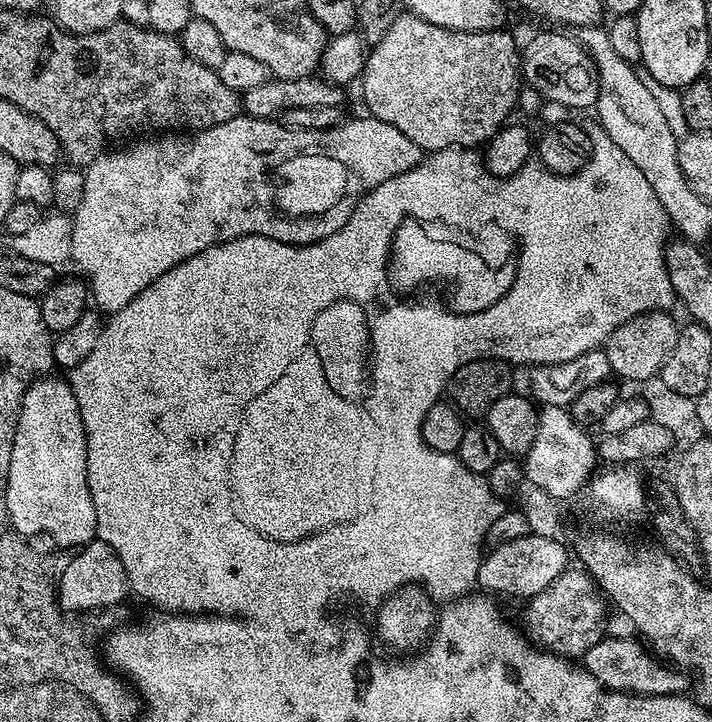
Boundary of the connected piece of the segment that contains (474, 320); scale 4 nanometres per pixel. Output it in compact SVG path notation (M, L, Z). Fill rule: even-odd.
M599 126L593 127L590 135L592 138L592 156L588 159L587 164L585 164L583 168L578 169L570 176L559 176L556 172L552 172L539 162L529 162L523 164L513 176L501 178L499 176L493 176L492 173L488 171L481 153L480 156L478 154L479 151L470 148L442 148L439 151L433 151L431 154L425 155L420 163L414 165L410 170L406 170L394 178L386 178L386 182L374 186L374 190L367 192L365 196L356 203L355 210L350 214L348 221L344 223L342 228L326 238L322 238L313 244L299 245L278 242L274 238L266 238L265 236L239 236L236 240L227 240L224 244L215 244L206 250L194 254L190 258L186 258L178 266L166 270L166 274L159 276L154 283L150 286L146 286L144 290L139 292L130 303L126 306L122 306L122 310L111 313L111 315L107 317L106 323L101 327L98 342L94 342L94 350L90 350L90 354L86 354L86 358L82 362L78 362L75 368L71 369L70 383L72 385L74 397L77 399L78 410L81 412L81 418L85 428L86 478L89 482L90 494L93 496L94 511L97 515L96 535L102 542L108 543L111 550L114 550L118 558L121 559L122 566L125 567L127 587L131 589L133 593L136 591L146 603L153 604L151 606L153 609L166 612L174 612L177 614L219 614L224 608L236 608L236 619L238 619L242 625L245 625L247 630L254 630L255 633L279 634L283 640L300 640L301 634L306 631L306 624L304 624L306 614L322 611L331 600L336 600L339 596L348 596L360 602L376 606L383 603L385 597L393 595L397 589L407 584L417 583L420 584L427 595L438 604L445 604L449 602L449 600L459 599L461 596L469 593L477 585L476 578L478 570L480 569L479 561L482 554L482 551L480 552L480 546L481 544L483 546L484 539L487 537L488 531L492 528L494 522L500 518L503 512L505 512L506 504L503 504L505 501L491 490L491 486L487 479L481 473L470 471L455 453L434 451L434 449L425 444L421 434L421 426L428 410L439 401L439 398L449 387L456 371L464 363L468 363L474 359L500 359L511 366L518 366L518 364L535 366L538 364L561 364L567 360L576 360L580 356L586 355L587 352L597 351L597 349L608 341L612 331L618 326L625 324L630 318L640 316L644 312L655 312L657 310L667 309L669 307L667 304L670 302L673 303L674 300L672 283L670 282L668 271L664 265L664 245L670 236L670 221L666 214L666 210L662 206L662 202L658 202L658 194L654 194L654 190L650 186L650 182L646 182L646 177L642 174L642 170L638 170L638 166L634 166L634 162L630 162L630 158L628 158L622 150L618 150L618 146L616 146L606 134L604 128ZM410 210L412 210L412 214L418 214L418 216L444 216L444 218L462 218L462 216L494 218L494 216L496 216L498 220L502 220L504 226L516 230L516 238L518 238L518 246L514 248L514 284L508 286L502 294L498 294L498 298L492 300L490 304L486 304L486 306L482 306L482 308L474 308L472 312L468 312L466 318L464 318L464 310L462 310L462 308L452 308L452 310L444 312L444 310L438 308L438 306L420 308L418 304L408 304L408 302L400 302L398 298L394 298L392 292L390 292L390 290L384 286L384 282L382 282L382 258L384 258L384 250L386 250L386 244L388 244L392 226L396 226L396 222L402 218L402 214L404 214L404 212L410 212ZM378 336L436 336L436 356L440 356L440 360L436 360L436 368L440 368L441 386L441 388L436 388L437 396L430 396L430 400L428 400L428 398L426 398L424 394L420 394L420 390L416 390L414 384L410 384L410 382L392 380L392 378L380 378L380 360L378 360L380 356L378 356L378 350L376 350L376 338L378 338ZM304 352L312 352L312 356L316 356L316 364L320 364L320 376L324 376L324 384L328 384L328 392L332 392L332 396L336 396L336 400L344 400L344 404L352 404L352 408L356 408L356 412L360 412L360 416L364 416L364 420L368 420L368 424L372 424L372 432L376 432L376 460L378 460L378 466L376 466L376 484L384 484L384 488L376 488L376 506L374 506L372 502L360 506L360 520L358 520L352 528L348 528L348 532L344 532L344 552L348 552L348 556L360 556L360 552L364 552L364 556L368 556L368 560L372 560L372 564L376 564L376 568L336 568L334 562L332 562L332 556L344 556L344 552L332 552L332 550L330 550L328 536L316 536L315 539L304 541L304 544L293 545L291 547L280 547L280 545L268 544L268 541L260 540L259 536L254 536L252 533L245 531L245 528L242 528L240 524L236 524L235 520L232 520L232 513L228 512L226 498L223 497L222 487L223 459L227 455L228 448L231 447L232 424L235 423L235 413L238 402L249 395L256 395L256 400L260 400L260 396L264 396L264 388L268 388L268 384L272 384L272 388L276 388L276 384L280 384L280 380L284 380L284 376L280 376L280 372L284 372L284 368L292 368L292 364L296 364L296 360L300 360L300 356L304 356ZM296 596L298 596L298 600L300 600L300 608L284 608L284 612L268 612L268 608L244 608L244 612L242 612L242 606L244 606L248 600L254 600L254 602L256 602L256 600L262 600L262 598L272 598L272 600L278 600L278 602L280 602L280 600L286 600L286 602L292 600L292 602L296 602Z

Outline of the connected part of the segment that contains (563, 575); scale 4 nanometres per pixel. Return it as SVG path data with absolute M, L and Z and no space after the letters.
M572 566L560 573L546 590L527 601L524 620L528 623L526 635L541 649L555 652L565 658L580 658L606 636L604 630L605 597L591 573Z

